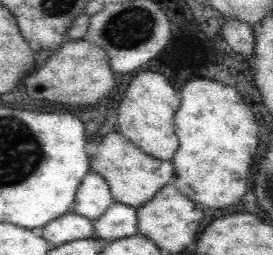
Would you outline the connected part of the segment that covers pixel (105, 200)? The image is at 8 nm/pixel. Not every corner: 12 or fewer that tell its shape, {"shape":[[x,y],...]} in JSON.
{"shape":[[89,170],[71,211],[95,220],[114,203],[105,178]]}

